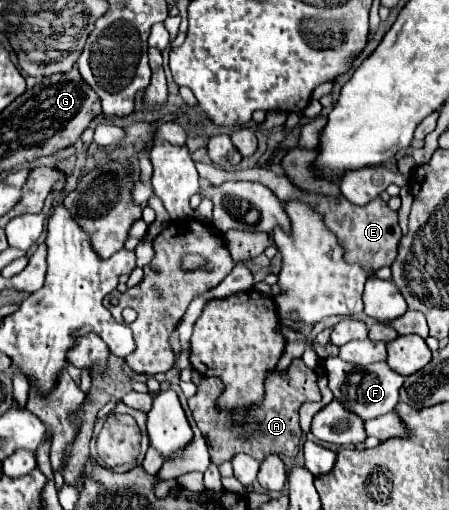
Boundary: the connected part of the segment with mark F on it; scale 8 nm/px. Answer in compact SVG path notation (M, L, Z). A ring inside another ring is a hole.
M326 357L324 371L328 377L328 385L334 393L334 399L338 399L348 411L354 411L354 415L358 415L364 421L394 411L398 403L398 391L404 383L404 377L392 371L388 363L372 363L370 367L356 367L342 361L340 357Z

